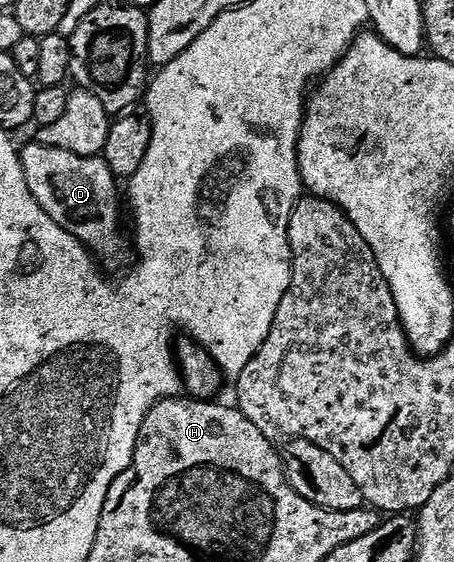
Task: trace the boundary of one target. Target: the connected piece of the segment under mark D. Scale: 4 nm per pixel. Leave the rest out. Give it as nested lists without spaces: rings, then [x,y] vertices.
[[[37,140],[20,150],[22,167],[28,188],[32,196],[36,196],[36,204],[60,224],[72,236],[86,243],[99,259],[118,258],[128,246],[128,238],[122,235],[118,221],[122,218],[124,202],[118,199],[119,179],[108,168],[106,159],[99,156],[76,156],[72,152],[64,152],[60,148],[52,148],[40,144]]]

